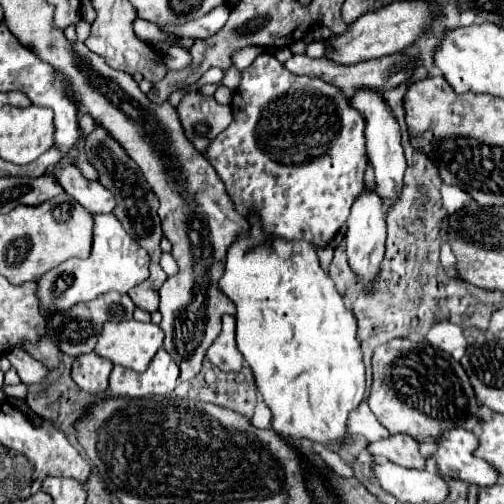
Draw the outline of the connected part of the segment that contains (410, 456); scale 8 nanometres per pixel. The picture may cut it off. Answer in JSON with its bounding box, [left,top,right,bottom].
[370,434,426,470]

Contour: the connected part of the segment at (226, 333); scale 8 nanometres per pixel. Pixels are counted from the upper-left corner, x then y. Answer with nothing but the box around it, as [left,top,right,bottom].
[206,316,244,372]

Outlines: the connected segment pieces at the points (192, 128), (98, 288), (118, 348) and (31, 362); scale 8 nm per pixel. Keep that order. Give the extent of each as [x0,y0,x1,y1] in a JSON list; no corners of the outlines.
[[176,92,232,154],[38,214,150,310],[94,320,164,372],[6,348,48,386]]

